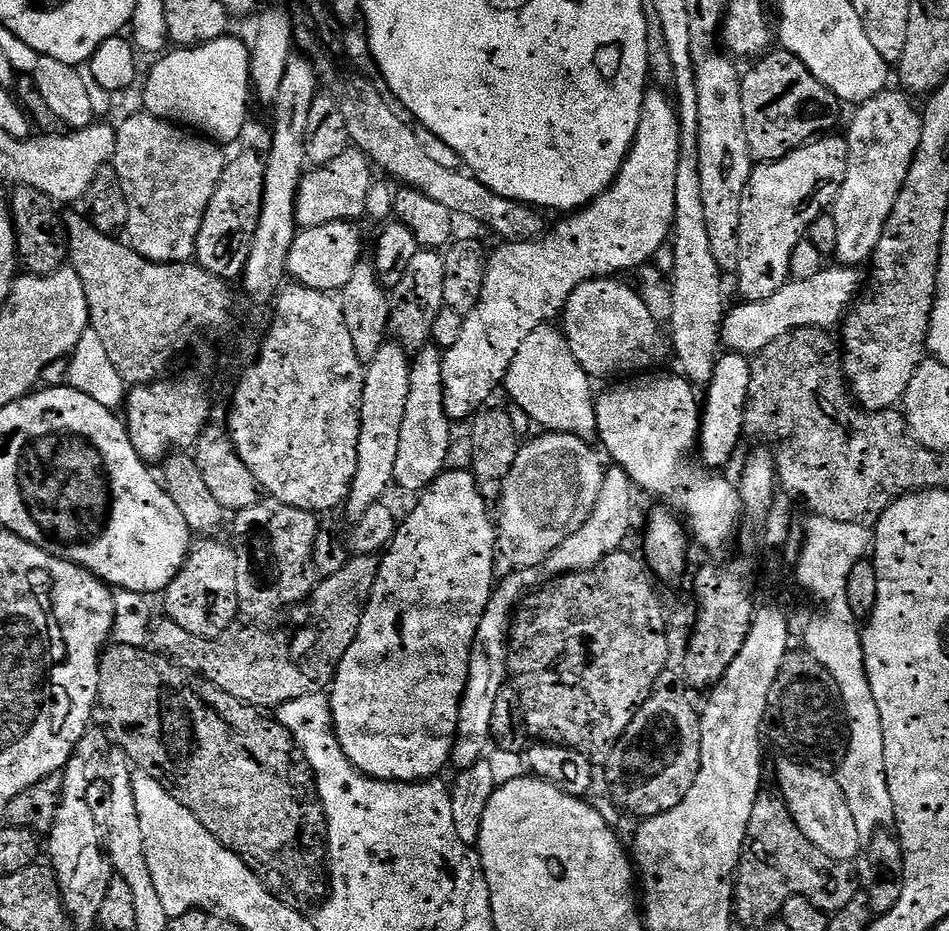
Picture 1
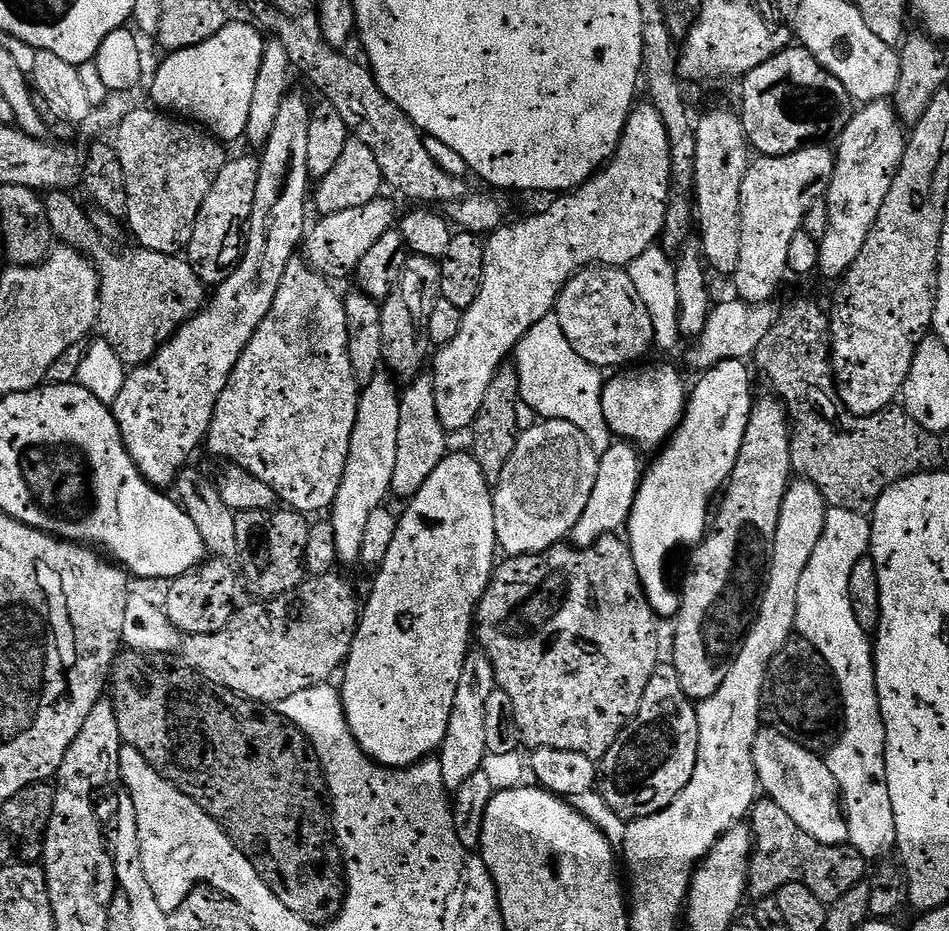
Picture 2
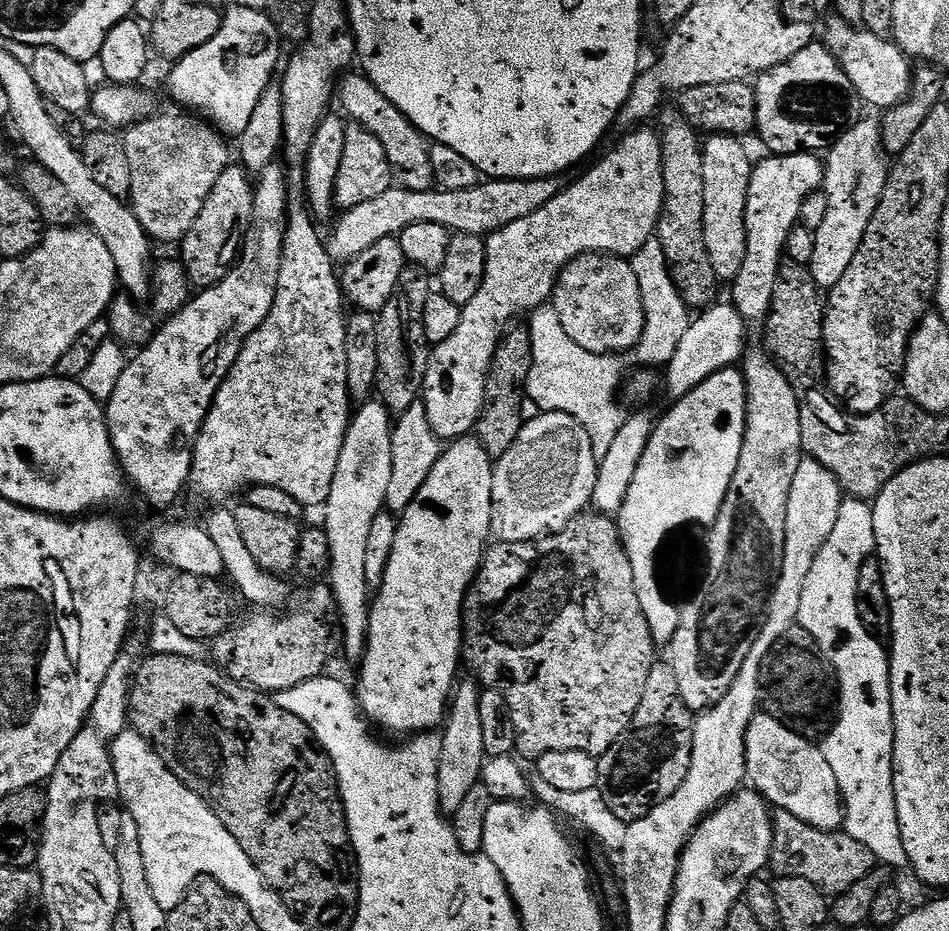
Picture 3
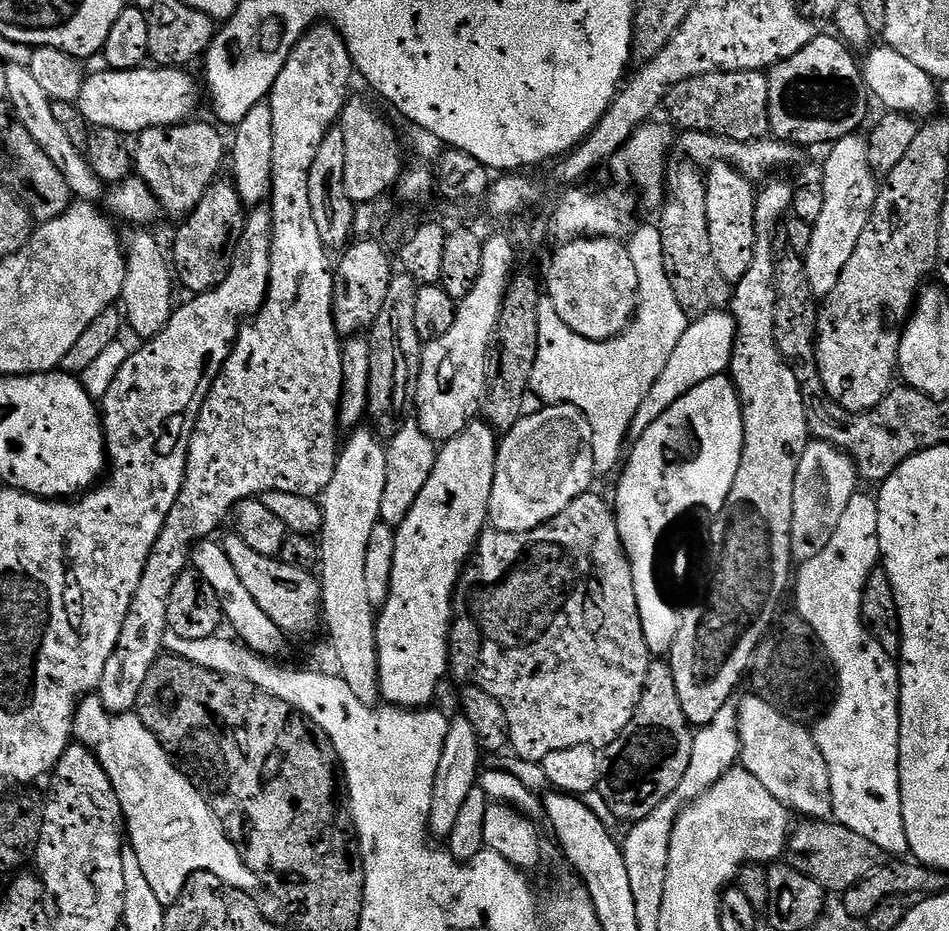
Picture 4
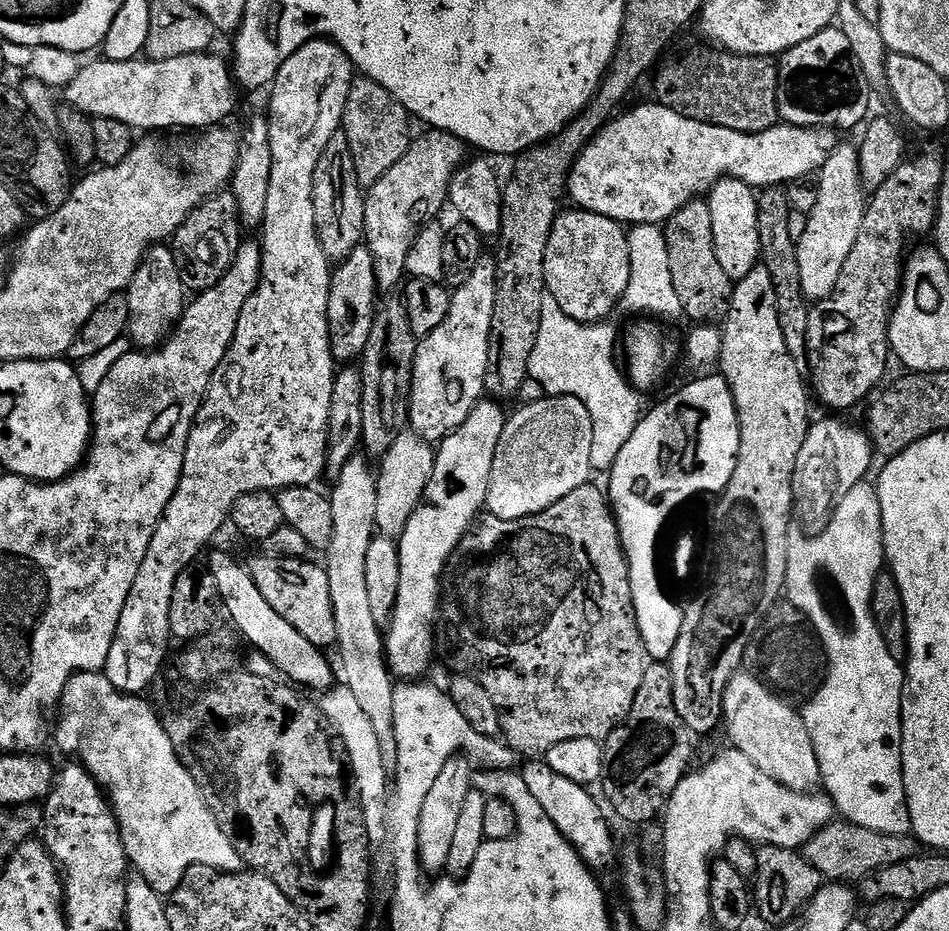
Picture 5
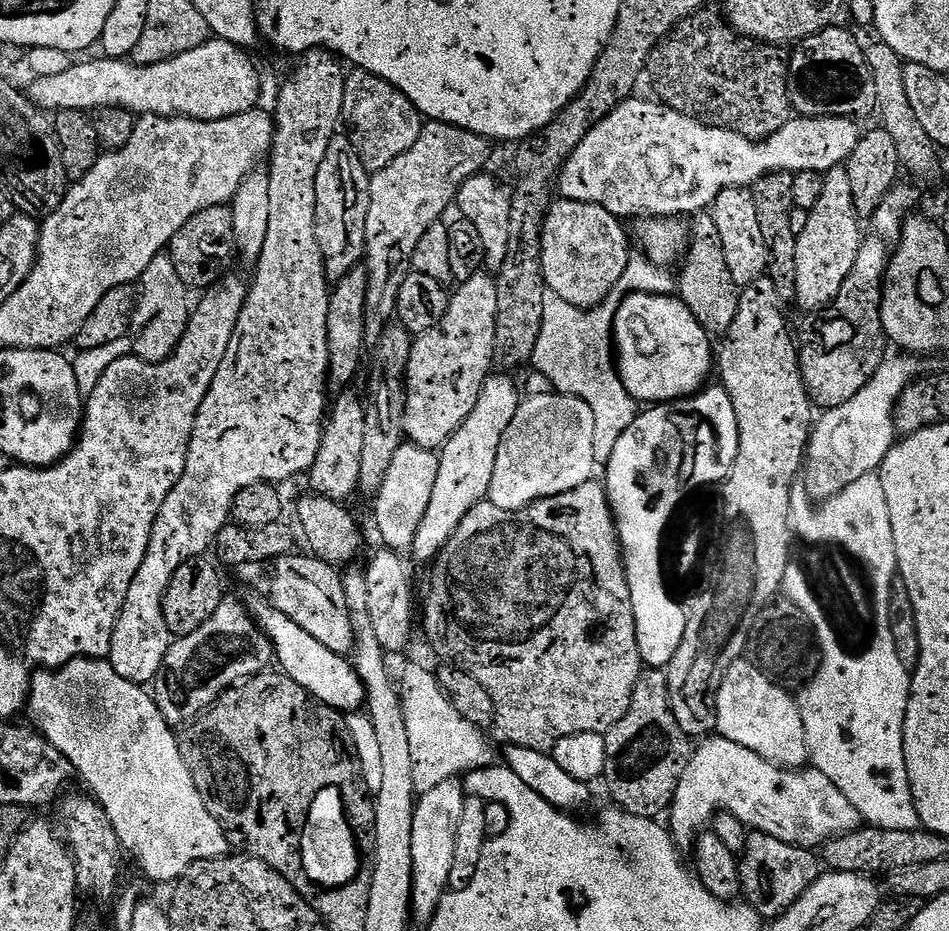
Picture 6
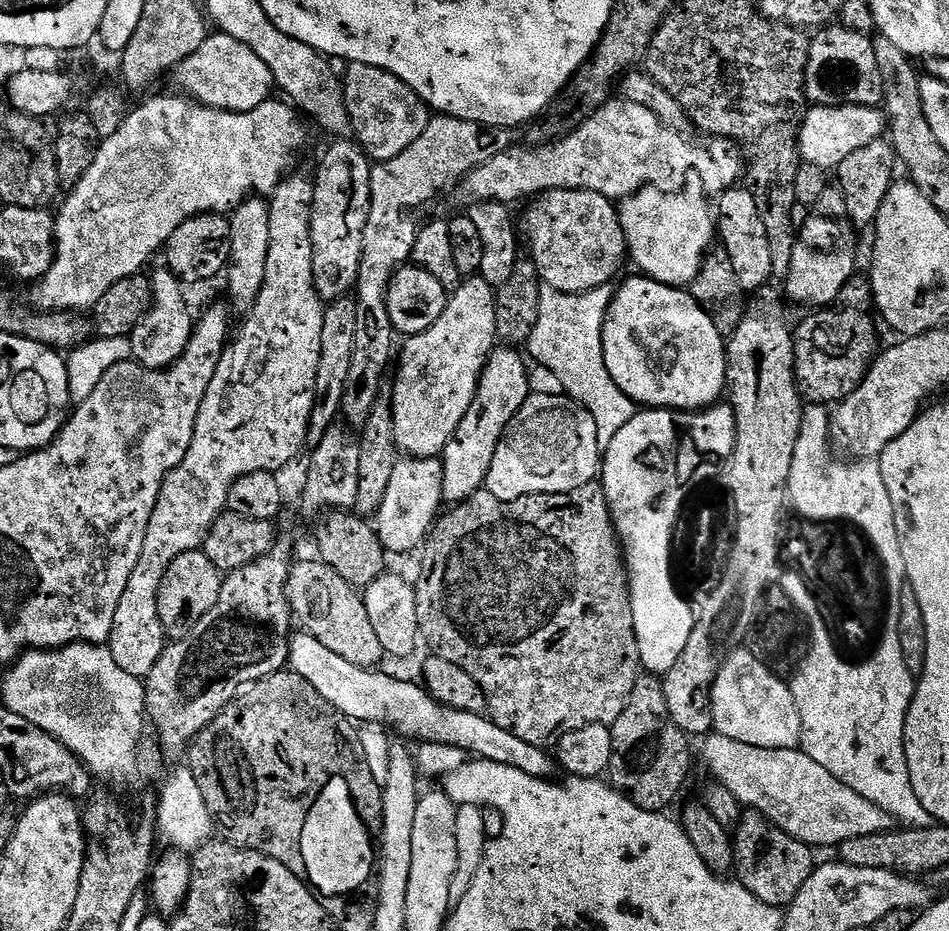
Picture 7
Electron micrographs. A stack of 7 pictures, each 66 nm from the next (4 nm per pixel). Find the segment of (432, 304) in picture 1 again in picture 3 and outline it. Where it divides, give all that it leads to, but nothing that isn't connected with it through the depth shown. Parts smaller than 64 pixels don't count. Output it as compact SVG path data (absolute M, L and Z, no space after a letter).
M412 266L400 276L400 285L396 293L388 299L386 306L380 309L376 321L376 338L378 340L378 370L376 374L376 392L379 400L385 404L389 412L399 414L410 410L410 406L417 403L422 392L424 375L428 369L430 345L426 338L426 326L422 326L422 310L426 306L430 295L428 289L429 277L421 269Z

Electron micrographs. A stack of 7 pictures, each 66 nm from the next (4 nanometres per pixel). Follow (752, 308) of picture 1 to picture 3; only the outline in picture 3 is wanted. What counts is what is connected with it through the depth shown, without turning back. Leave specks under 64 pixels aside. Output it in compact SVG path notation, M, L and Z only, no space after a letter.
M713 303L703 309L697 315L700 317L697 320L695 317L689 323L686 334L682 334L682 342L678 342L678 350L674 350L674 358L670 358L666 366L668 377L664 376L662 380L663 387L668 387L672 398L685 396L690 390L706 382L710 374L718 374L723 368L733 367L745 355L744 339L748 336L749 325L735 304L720 303Z

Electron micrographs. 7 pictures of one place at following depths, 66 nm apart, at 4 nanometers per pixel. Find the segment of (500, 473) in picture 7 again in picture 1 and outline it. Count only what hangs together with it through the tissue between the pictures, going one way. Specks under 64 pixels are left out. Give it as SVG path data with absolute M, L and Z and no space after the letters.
M555 430L540 435L544 436L521 443L498 501L498 552L516 570L540 568L544 558L567 538L576 511L580 508L581 517L592 513L606 471L593 445L581 436Z

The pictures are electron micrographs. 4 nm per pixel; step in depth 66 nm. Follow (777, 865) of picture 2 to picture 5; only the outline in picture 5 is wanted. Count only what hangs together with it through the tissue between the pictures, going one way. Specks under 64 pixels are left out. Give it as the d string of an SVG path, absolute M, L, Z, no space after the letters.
M856 822L856 824L840 823L830 823L822 830L815 832L802 849L802 855L820 871L820 875L825 881L859 882L879 868L901 864L903 860L917 855L918 844L911 835L887 836L865 828L860 822Z

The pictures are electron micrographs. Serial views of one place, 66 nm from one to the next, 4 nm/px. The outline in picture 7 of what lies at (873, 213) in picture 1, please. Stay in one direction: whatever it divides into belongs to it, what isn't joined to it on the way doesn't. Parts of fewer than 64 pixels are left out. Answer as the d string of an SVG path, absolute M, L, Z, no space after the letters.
M830 186L826 190L826 194L822 194L822 198L818 198L818 202L814 202L810 206L810 214L806 218L806 226L802 226L798 229L796 234L796 245L794 246L794 258L790 258L790 270L788 271L788 275L786 279L783 281L784 288L783 291L786 293L788 291L788 296L793 300L796 304L801 304L802 307L808 308L804 310L819 310L821 308L827 308L836 303L836 299L838 298L838 294L841 290L847 286L848 281L853 279L854 273L852 272L856 268L856 236L857 233L854 231L852 227L851 220L848 219L848 215L846 214L846 198L842 198L842 194L840 193L839 187Z

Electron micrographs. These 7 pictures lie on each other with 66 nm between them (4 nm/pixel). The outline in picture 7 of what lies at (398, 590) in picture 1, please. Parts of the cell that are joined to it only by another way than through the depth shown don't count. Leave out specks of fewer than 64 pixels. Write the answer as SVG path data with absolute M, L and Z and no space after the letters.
M497 346L488 355L486 366L480 375L476 387L476 397L452 441L444 447L444 498L448 502L459 502L473 496L484 488L484 479L490 470L490 462L494 460L494 450L506 430L506 426L518 414L518 410L528 401L529 365L524 365L525 357L519 356L512 346Z

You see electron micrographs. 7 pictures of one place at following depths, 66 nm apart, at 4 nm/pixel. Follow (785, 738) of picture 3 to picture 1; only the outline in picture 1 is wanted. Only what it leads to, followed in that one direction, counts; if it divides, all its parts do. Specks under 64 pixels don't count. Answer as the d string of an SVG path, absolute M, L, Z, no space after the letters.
M780 760L776 764L779 795L792 811L794 822L802 834L806 834L806 838L810 838L818 850L830 854L836 860L852 862L859 852L861 855L862 841L858 826L854 826L854 814L850 814L850 806L840 789L839 779L835 775L827 776L824 773L827 771L815 763L796 760Z

